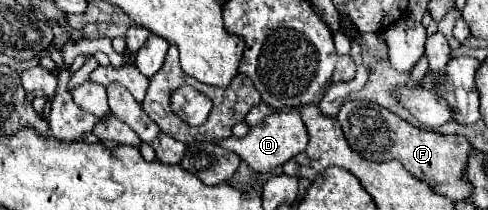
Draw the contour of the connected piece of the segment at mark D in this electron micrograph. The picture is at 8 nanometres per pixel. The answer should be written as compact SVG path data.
M283 109L283 111L271 113L257 127L251 127L249 133L243 139L229 137L225 141L217 141L217 145L221 145L227 151L239 155L257 173L269 173L275 167L279 167L279 165L287 163L289 159L293 159L295 155L303 153L307 149L307 145L309 145L309 135L307 135L307 129L305 129L305 123L301 119L299 109L289 109L289 111Z

